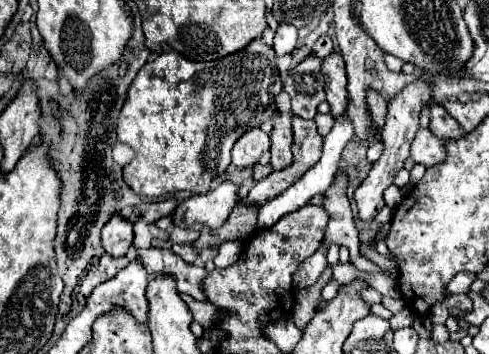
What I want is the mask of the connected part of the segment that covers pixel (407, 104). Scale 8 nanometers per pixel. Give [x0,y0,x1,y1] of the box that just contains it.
[355,80,431,222]

